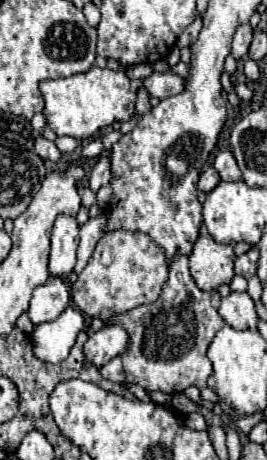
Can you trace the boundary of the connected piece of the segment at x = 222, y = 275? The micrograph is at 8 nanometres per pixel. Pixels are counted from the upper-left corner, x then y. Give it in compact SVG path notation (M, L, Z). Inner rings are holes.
M202 233L190 253L190 273L200 289L218 289L232 281L234 259L236 253L232 245L220 245L210 235Z

